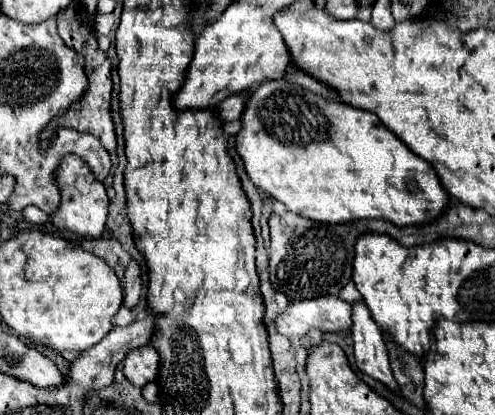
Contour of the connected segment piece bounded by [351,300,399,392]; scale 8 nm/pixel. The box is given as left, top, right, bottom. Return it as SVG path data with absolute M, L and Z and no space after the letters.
M355 300L351 304L353 308L353 326L351 326L351 336L353 336L353 350L355 350L355 360L357 368L365 372L367 376L387 384L393 392L399 392L397 382L391 374L389 368L389 356L387 356L387 346L383 342L383 336L379 332L379 326L373 322L369 308Z

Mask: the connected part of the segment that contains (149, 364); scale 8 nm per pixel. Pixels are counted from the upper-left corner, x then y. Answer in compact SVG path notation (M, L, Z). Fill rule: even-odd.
M151 344L143 346L125 356L123 374L131 384L143 388L145 384L155 382L159 378L159 360L159 352Z

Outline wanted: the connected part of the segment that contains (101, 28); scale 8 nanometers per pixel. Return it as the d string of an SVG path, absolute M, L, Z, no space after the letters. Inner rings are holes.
M113 13L99 14L95 18L95 32L96 34L109 35L115 24Z

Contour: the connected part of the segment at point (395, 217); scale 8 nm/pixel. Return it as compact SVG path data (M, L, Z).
M287 80L263 82L251 94L243 112L243 128L235 138L237 152L245 162L251 182L283 202L287 210L315 222L347 224L381 218L403 228L435 222L449 206L451 196L439 182L435 168L417 154L411 154L375 114L345 106L343 102L327 102Z

